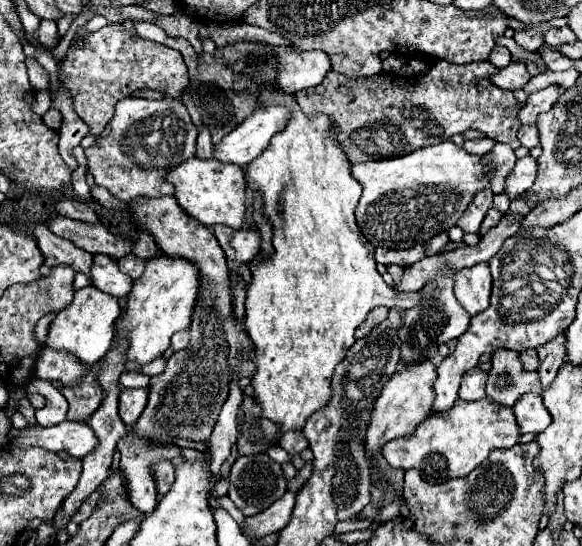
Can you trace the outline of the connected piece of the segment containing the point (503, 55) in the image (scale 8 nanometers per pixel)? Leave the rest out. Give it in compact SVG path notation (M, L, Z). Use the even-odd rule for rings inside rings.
M496 45L496 47L492 49L488 61L490 61L492 65L496 65L496 67L506 67L506 65L512 61L512 55L510 55L510 51L508 51L506 47Z

